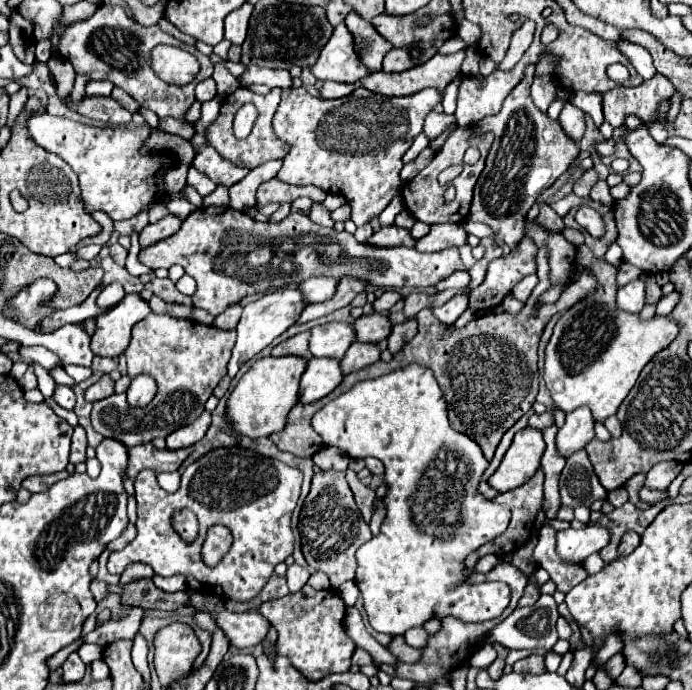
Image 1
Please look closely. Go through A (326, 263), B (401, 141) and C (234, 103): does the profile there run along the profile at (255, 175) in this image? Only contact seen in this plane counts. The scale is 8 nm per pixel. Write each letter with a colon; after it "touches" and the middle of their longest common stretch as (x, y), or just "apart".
A: touches (236, 210)
B: touches (279, 168)
C: touches (265, 162)

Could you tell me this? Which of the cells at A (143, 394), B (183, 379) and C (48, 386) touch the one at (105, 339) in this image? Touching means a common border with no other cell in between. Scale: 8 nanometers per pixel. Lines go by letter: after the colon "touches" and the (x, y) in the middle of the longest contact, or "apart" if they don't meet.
A: apart
B: touches (132, 329)
C: apart

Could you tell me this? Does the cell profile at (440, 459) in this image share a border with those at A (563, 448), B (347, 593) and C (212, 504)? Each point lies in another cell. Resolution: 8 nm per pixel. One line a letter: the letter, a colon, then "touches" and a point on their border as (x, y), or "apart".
A: apart
B: touches (358, 588)
C: apart

